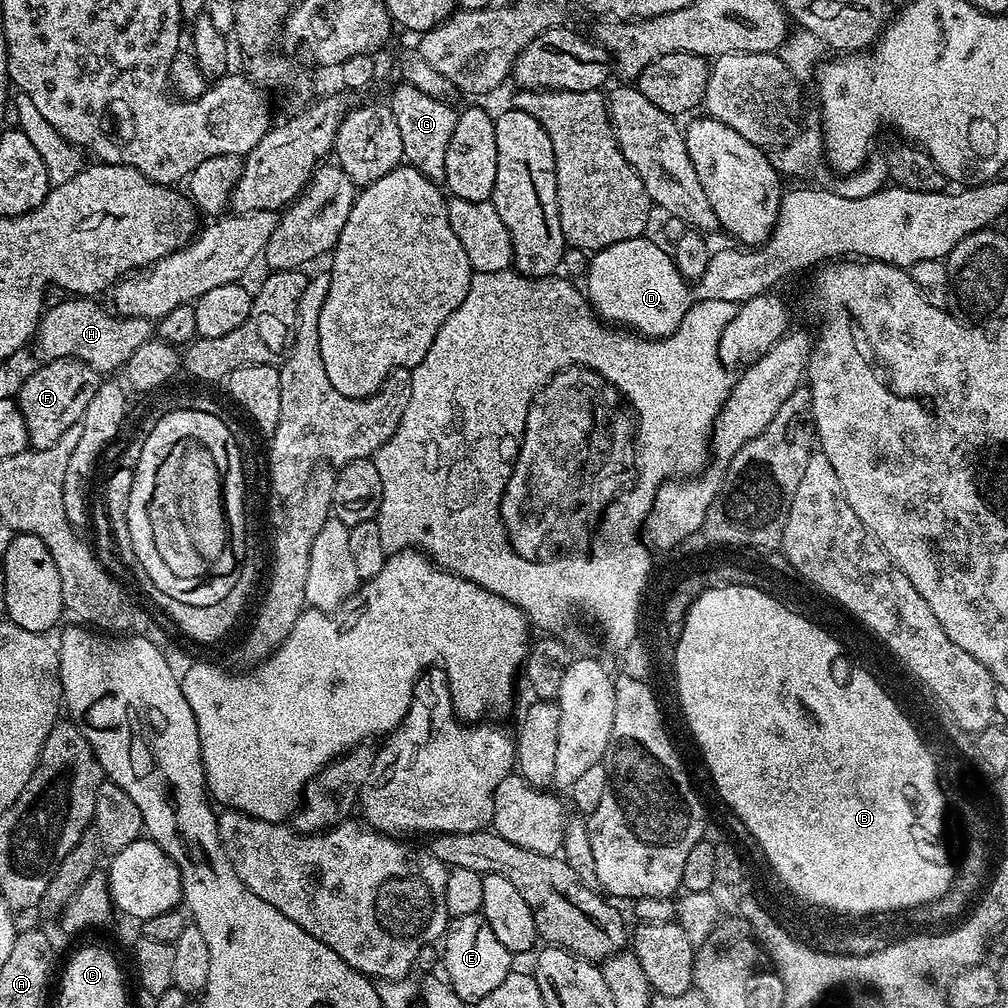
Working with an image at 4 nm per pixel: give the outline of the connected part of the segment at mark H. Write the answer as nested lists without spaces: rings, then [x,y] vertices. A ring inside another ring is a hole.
[[[92,298],[64,299],[68,300],[58,301],[53,308],[52,305],[45,307],[34,337],[39,355],[48,360],[80,360],[97,372],[107,374],[115,368],[116,371],[123,369],[130,354],[153,335],[153,321],[143,320],[140,316],[121,316],[107,307],[104,309]]]

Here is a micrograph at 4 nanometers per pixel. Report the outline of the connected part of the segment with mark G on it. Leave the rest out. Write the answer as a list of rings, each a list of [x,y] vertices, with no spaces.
[[[397,83],[397,88],[392,92],[390,107],[394,114],[394,122],[398,122],[398,135],[402,137],[402,150],[407,167],[421,172],[426,178],[430,178],[439,185],[444,184],[446,178],[446,146],[450,146],[450,134],[454,134],[457,109],[452,109],[451,103],[430,98],[430,94],[422,94],[413,84]]]

